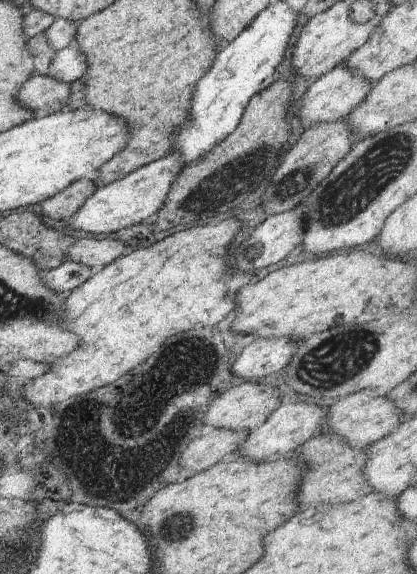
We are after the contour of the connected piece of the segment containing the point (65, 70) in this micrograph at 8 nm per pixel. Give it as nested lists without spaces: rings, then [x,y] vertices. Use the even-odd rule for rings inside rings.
[[[74,41],[68,47],[59,50],[54,58],[44,58],[40,72],[62,82],[78,80],[88,72],[86,54]]]

